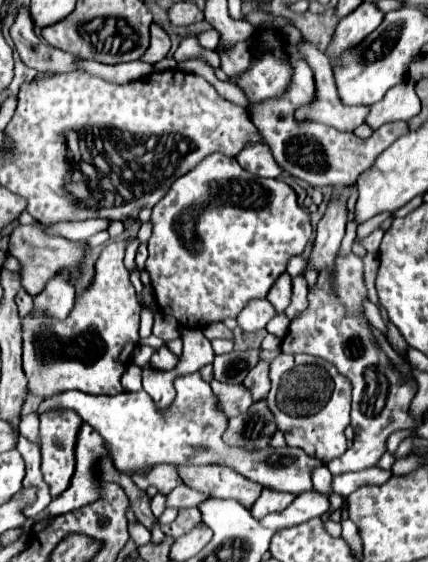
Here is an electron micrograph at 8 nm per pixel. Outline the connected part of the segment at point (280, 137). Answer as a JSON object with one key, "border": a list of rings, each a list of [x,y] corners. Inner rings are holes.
{"border":[[[290,57],[290,65],[294,65],[294,73],[300,73],[300,75],[310,73],[310,75],[304,79],[292,79],[290,89],[286,89],[286,93],[282,93],[282,97],[278,101],[262,101],[262,105],[252,105],[250,113],[252,113],[252,123],[256,125],[260,135],[268,141],[268,147],[270,147],[276,163],[284,171],[288,171],[292,177],[298,177],[314,187],[324,187],[324,185],[340,187],[340,185],[356,183],[360,173],[370,169],[370,165],[376,161],[376,157],[386,147],[390,147],[392,141],[396,141],[398,137],[408,133],[404,121],[394,121],[394,123],[382,125],[370,139],[364,141],[364,139],[356,137],[354,133],[342,133],[328,125],[298,123],[294,119],[294,109],[298,109],[300,105],[306,105],[314,99],[314,79],[312,79],[310,67],[302,59]]]}

